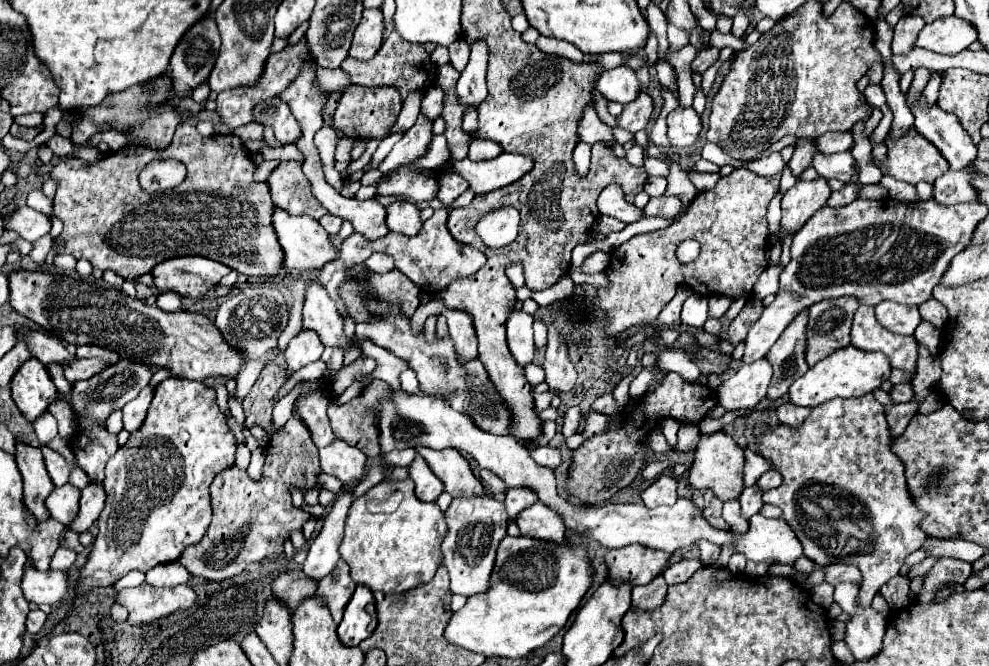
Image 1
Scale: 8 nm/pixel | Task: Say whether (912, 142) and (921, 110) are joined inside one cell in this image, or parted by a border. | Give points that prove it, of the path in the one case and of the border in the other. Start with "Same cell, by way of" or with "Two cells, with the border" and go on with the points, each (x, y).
Two cells, with the border (913, 126), (925, 139), (928, 139), (939, 149), (941, 155), (947, 160), (949, 170)

